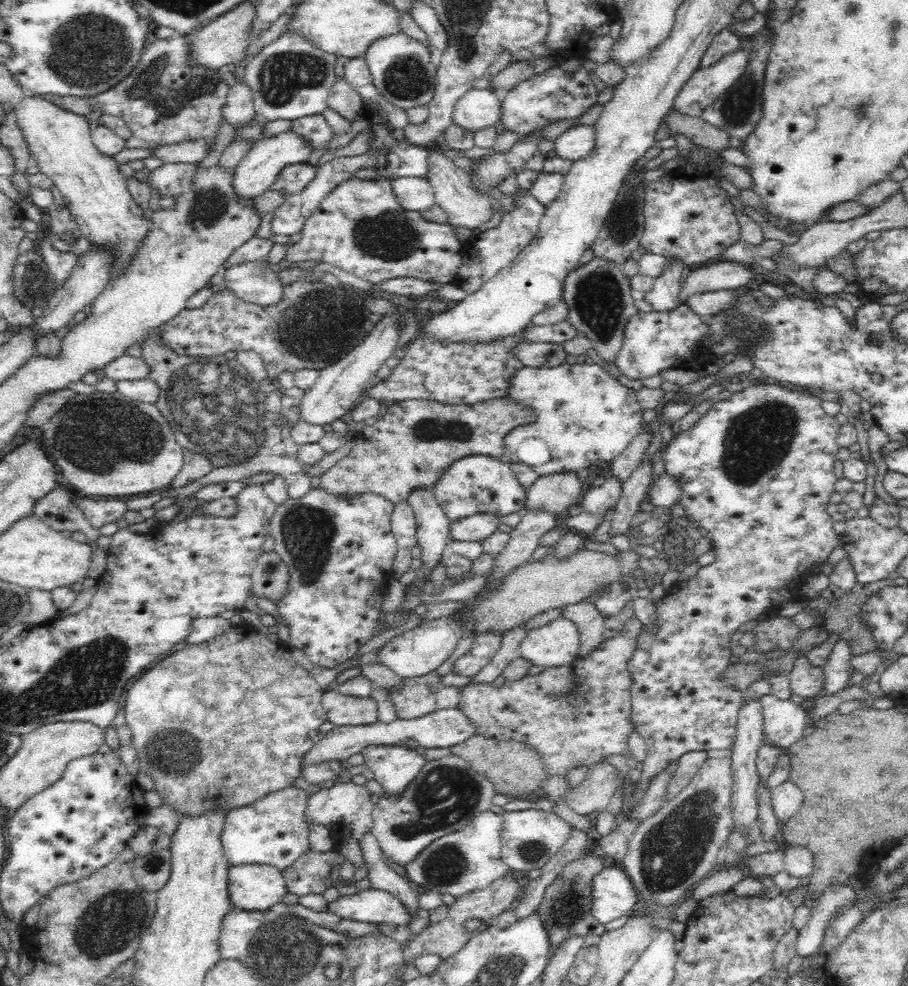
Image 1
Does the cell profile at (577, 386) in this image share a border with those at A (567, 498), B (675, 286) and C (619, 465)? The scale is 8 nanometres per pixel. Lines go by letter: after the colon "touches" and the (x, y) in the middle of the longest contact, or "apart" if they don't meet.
A: touches (557, 472)
B: apart
C: touches (627, 446)

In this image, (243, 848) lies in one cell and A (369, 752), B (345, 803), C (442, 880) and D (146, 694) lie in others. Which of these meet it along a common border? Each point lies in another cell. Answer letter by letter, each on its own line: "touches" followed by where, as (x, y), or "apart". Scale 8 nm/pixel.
A: apart
B: touches (305, 809)
C: apart
D: touches (258, 797)

